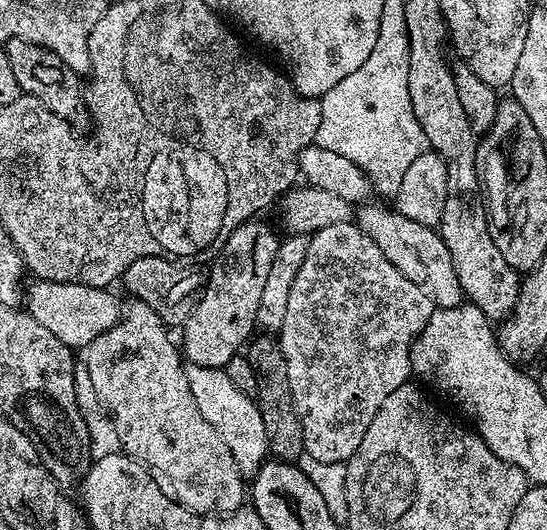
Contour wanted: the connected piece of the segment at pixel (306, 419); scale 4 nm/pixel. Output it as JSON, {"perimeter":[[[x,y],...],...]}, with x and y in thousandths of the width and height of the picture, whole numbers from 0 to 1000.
{"perimeter":[[[653,421],[598,426],[567,445],[563,479],[556,479],[556,494],[548,494],[541,532],[534,532],[534,547],[527,553],[527,587],[519,592],[519,615],[506,636],[508,651],[519,660],[519,691],[527,691],[527,728],[534,736],[534,758],[541,766],[541,781],[548,789],[548,804],[556,819],[558,858],[578,864],[585,872],[614,872],[616,875],[638,868],[651,842],[658,842],[665,826],[665,811],[673,811],[680,789],[687,789],[687,774],[695,774],[702,751],[709,751],[717,736],[724,736],[733,725],[751,715],[750,655],[757,651],[757,642],[768,630],[768,623],[775,623],[795,579],[782,562],[782,555],[775,555],[775,547],[761,540],[761,532],[746,532],[746,525],[739,525],[739,517],[731,517],[731,509],[724,509],[724,502],[709,494],[709,487],[702,487],[695,464],[687,464],[687,457],[673,449],[673,442],[660,438]]]}

